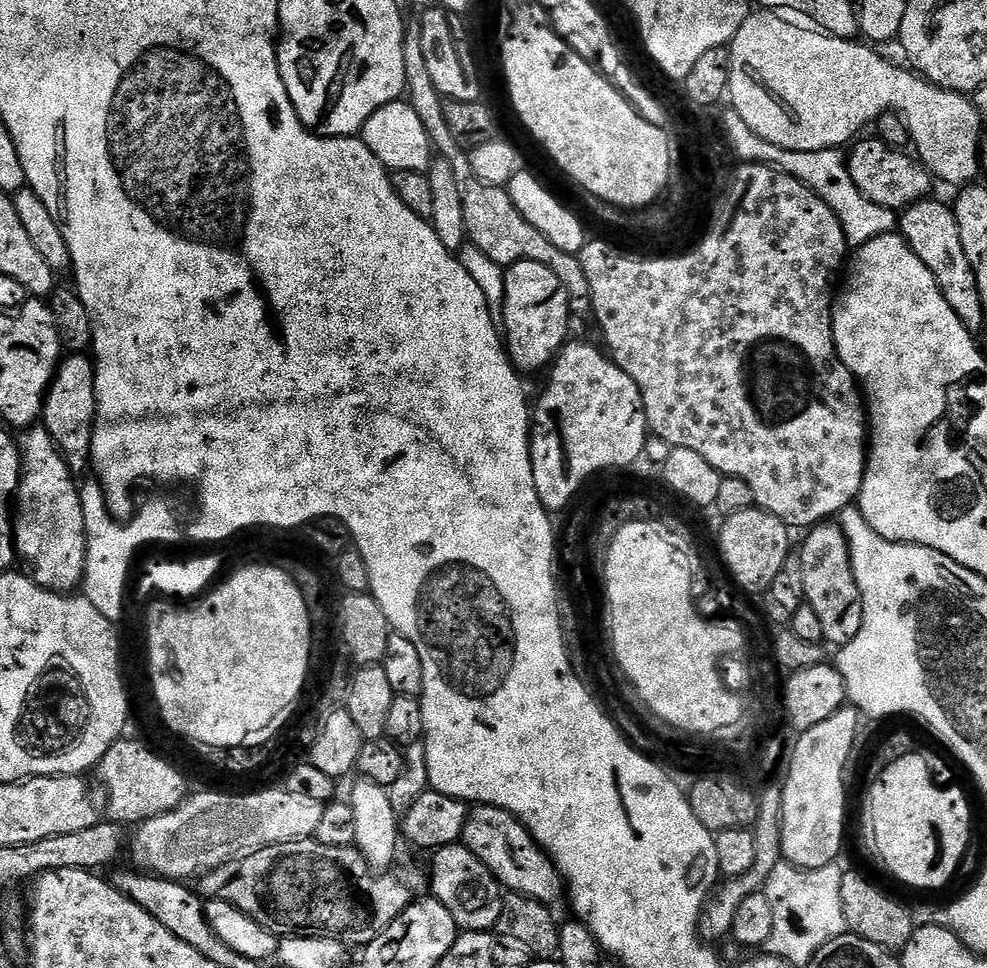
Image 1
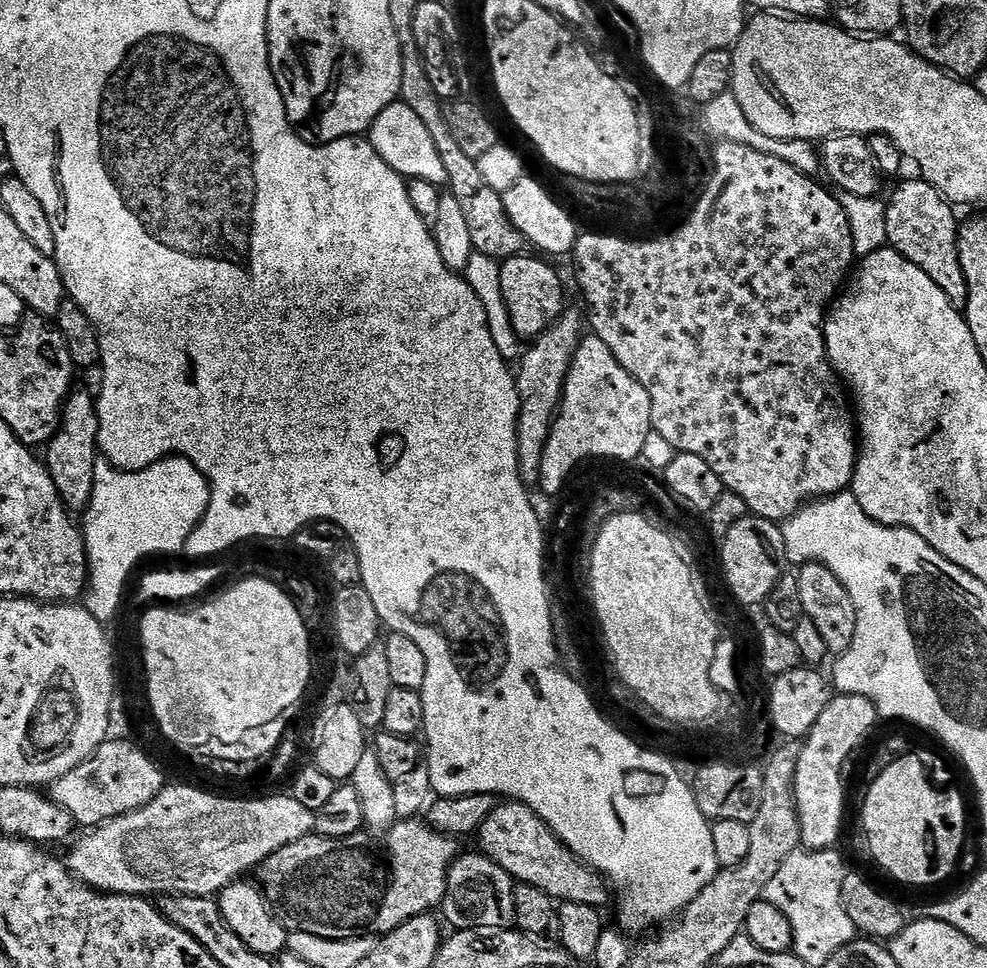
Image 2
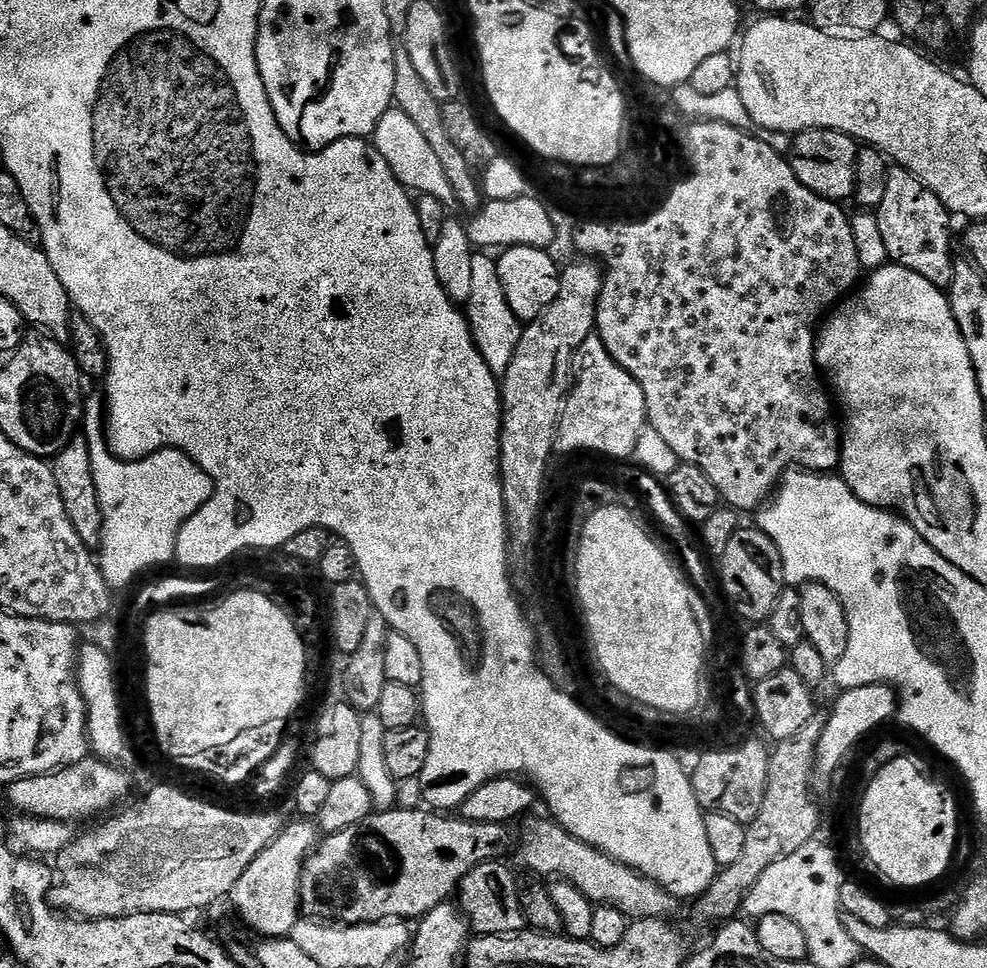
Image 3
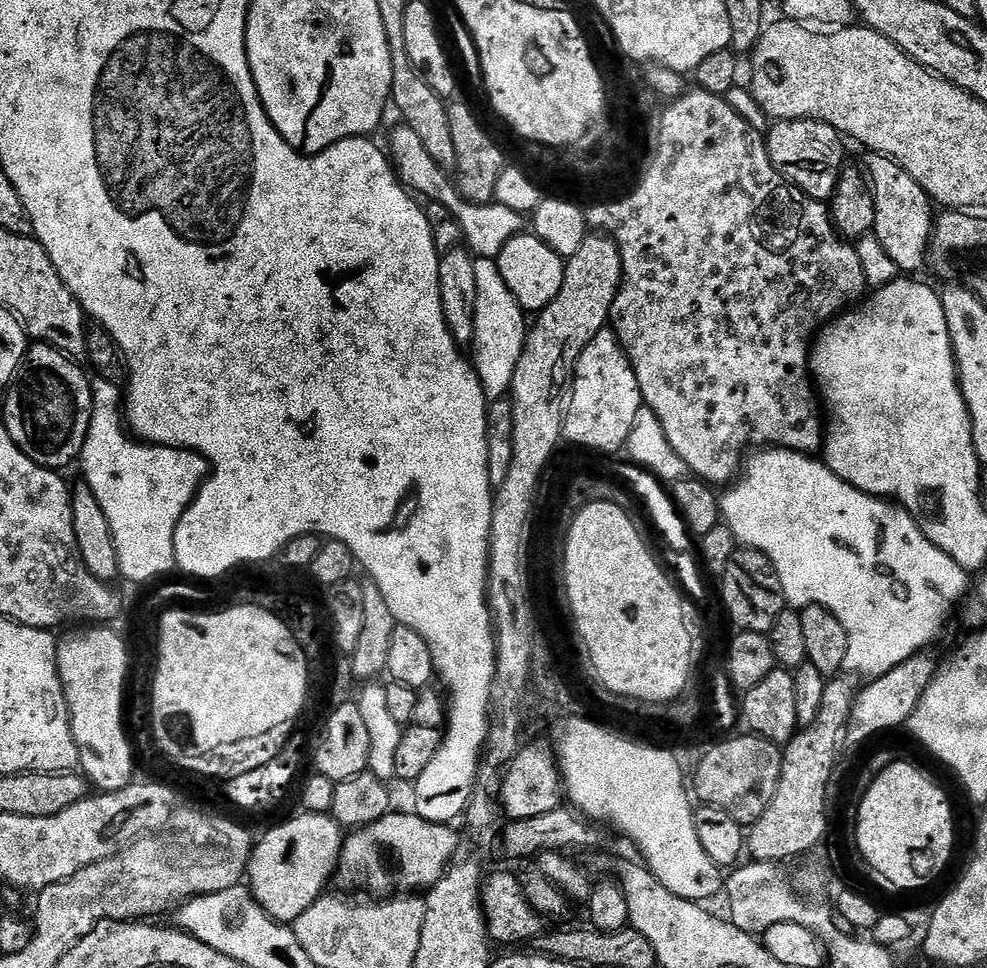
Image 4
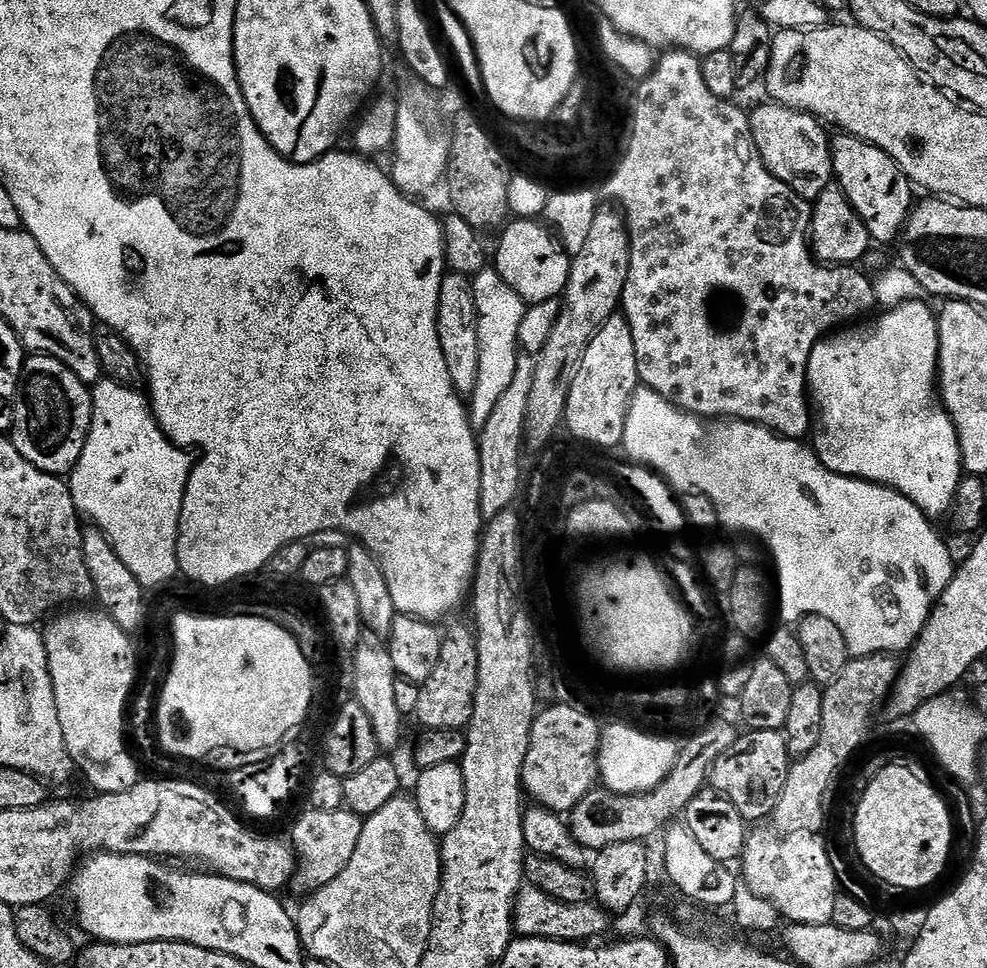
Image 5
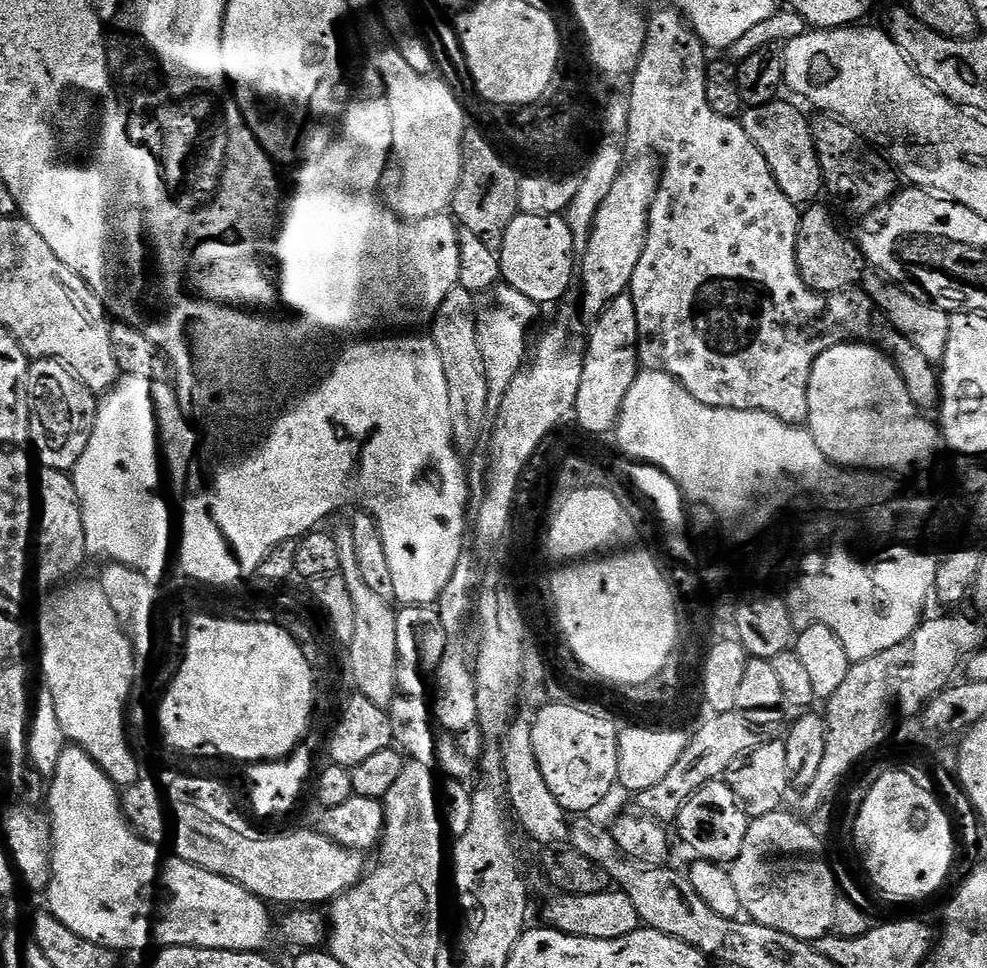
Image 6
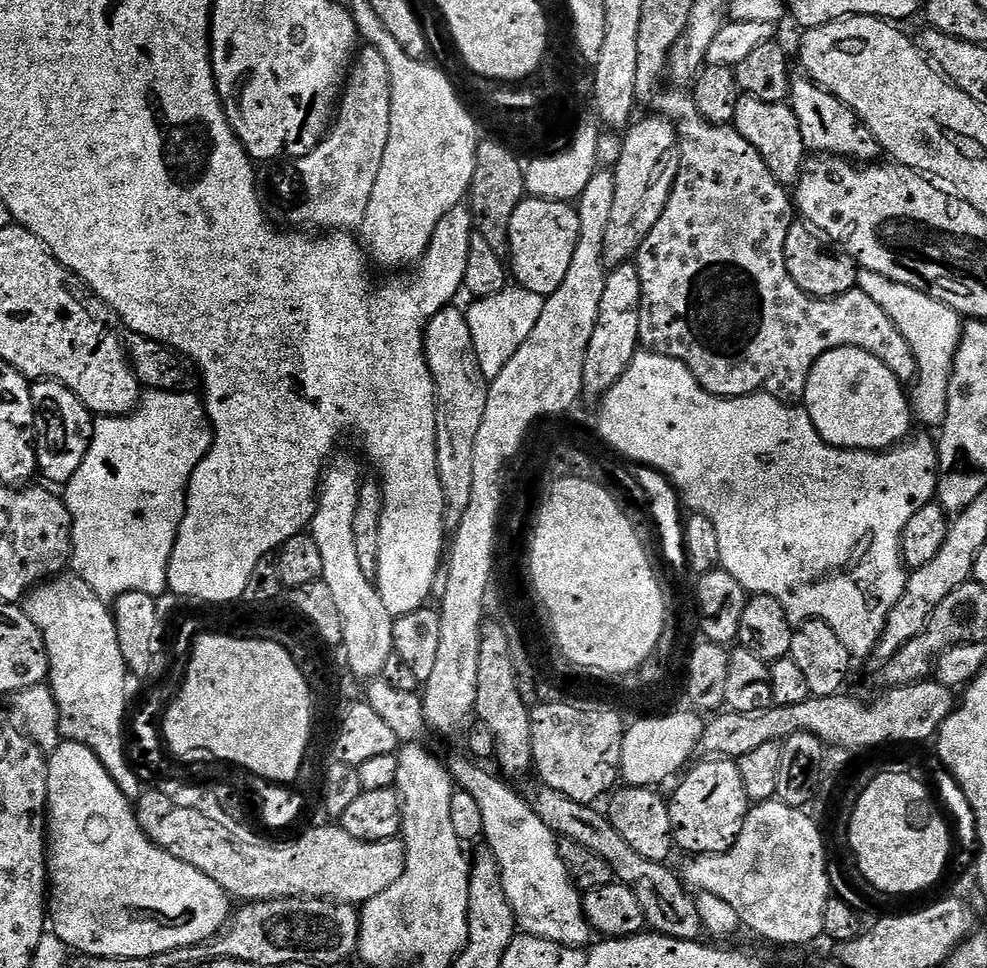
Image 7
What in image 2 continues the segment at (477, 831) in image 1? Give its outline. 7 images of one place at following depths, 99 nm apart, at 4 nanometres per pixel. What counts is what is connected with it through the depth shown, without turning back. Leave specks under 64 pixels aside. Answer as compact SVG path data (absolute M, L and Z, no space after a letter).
M500 802L482 822L478 833L479 851L506 874L512 876L516 884L529 884L546 894L550 894L553 900L563 902L582 902L582 906L594 906L603 909L604 903L610 896L610 885L600 873L588 867L583 860L576 859L571 850L564 847L558 837L552 833L552 828L530 806L517 804L515 802Z

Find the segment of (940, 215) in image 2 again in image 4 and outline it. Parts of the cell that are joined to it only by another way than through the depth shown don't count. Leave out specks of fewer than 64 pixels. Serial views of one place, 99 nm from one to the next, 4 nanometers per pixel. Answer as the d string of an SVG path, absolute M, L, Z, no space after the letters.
M872 154L867 158L869 160L866 172L870 177L870 187L874 193L873 202L877 212L874 217L874 234L878 238L878 242L882 242L882 250L886 250L886 254L890 254L890 258L894 258L894 266L898 266L901 273L920 274L916 272L926 268L930 260L934 201L926 194L926 190L922 190L922 186L918 186L918 182L914 182L914 178L910 178L910 174L906 174L906 170L902 170L902 166L898 166L898 162L879 154Z

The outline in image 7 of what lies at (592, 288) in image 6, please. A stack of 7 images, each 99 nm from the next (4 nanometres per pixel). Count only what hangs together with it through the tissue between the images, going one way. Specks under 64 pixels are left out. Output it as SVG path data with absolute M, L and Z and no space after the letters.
M659 114L651 115L645 120L637 119L623 133L624 149L614 167L614 206L610 210L604 243L604 262L612 270L635 257L650 230L654 230L654 222L662 218L662 210L666 210L666 202L678 178L680 135L671 120Z

